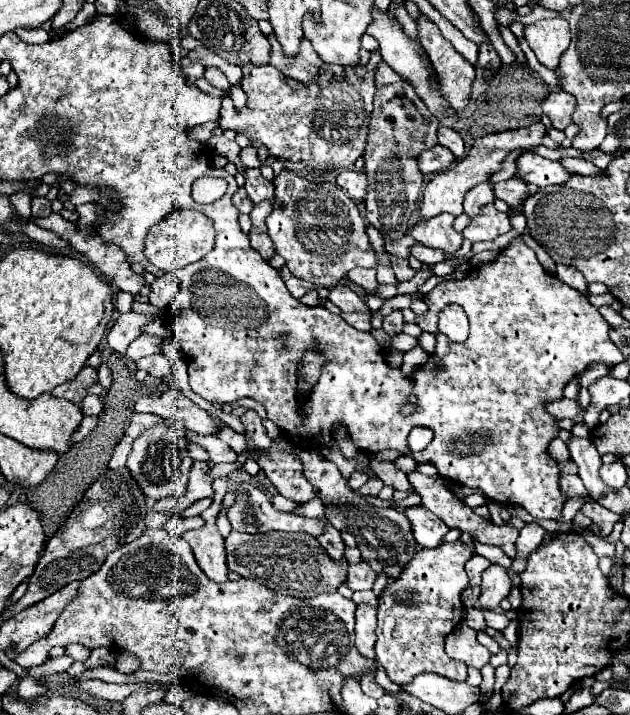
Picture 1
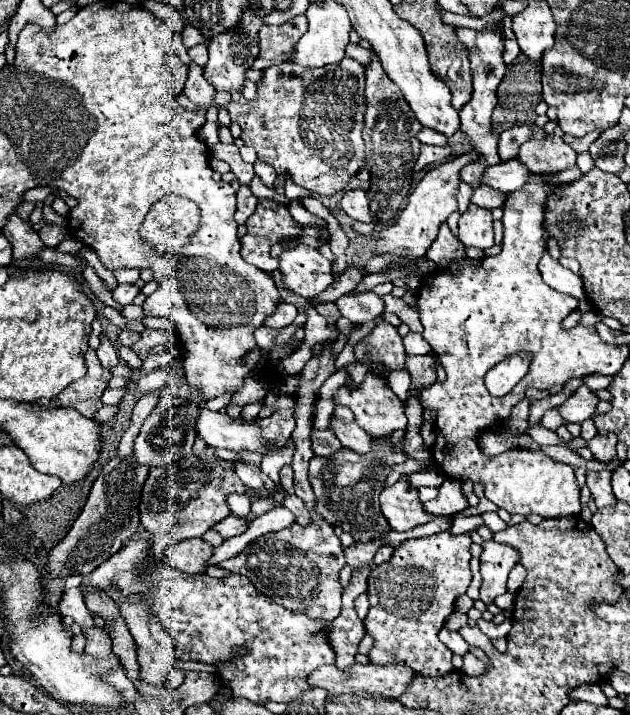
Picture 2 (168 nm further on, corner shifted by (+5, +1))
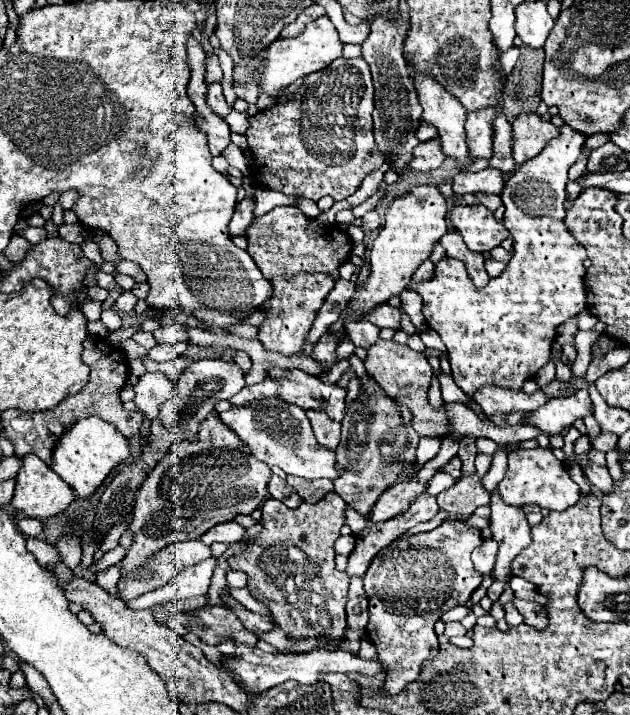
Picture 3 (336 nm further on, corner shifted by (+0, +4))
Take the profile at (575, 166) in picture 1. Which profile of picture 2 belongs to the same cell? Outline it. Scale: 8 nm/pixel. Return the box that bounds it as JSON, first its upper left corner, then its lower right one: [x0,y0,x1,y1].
[517,125,575,175]

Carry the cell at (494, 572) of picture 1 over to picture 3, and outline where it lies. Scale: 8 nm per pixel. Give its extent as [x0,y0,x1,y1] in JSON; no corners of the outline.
[486,490,532,602]

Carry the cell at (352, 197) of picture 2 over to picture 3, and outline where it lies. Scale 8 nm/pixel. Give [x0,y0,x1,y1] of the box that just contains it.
[362,212,380,234]

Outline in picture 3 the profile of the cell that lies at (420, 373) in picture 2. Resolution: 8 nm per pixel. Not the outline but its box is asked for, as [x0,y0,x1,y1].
[422,330,446,354]

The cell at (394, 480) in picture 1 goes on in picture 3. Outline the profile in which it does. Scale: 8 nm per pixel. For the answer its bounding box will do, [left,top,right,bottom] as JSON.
[266,368,346,420]

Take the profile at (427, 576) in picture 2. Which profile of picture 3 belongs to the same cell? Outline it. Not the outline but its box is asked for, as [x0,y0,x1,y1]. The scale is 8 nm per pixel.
[364,520,484,694]

